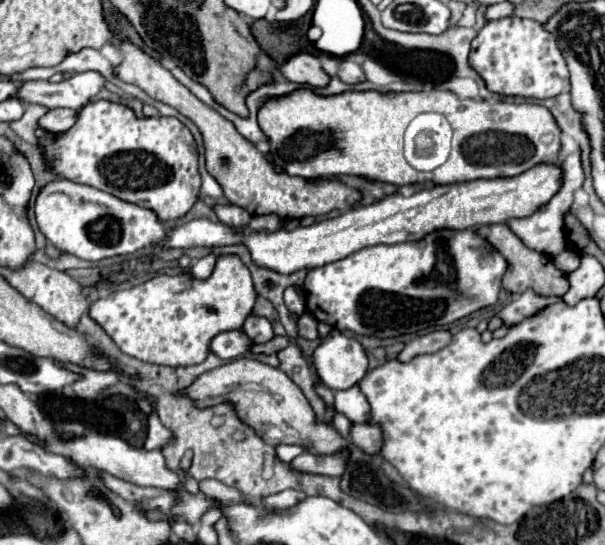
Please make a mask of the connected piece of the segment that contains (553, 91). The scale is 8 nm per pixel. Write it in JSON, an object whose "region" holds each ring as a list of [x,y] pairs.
{"region":[[[510,16],[488,22],[472,40],[468,60],[484,80],[486,88],[500,96],[542,100],[558,96],[570,88],[568,66],[556,38],[536,20]]]}

